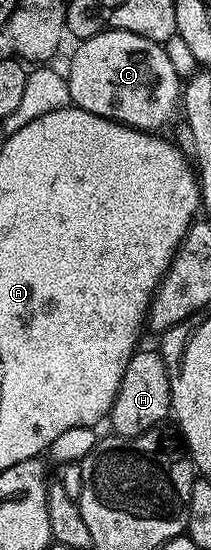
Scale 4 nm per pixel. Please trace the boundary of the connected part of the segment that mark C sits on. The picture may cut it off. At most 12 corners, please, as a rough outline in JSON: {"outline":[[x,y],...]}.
{"outline":[[106,27],[67,68],[76,108],[161,131],[183,79],[162,42]]}

